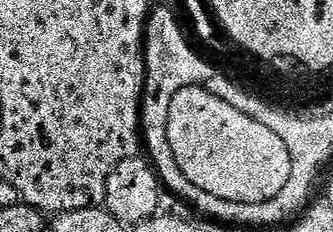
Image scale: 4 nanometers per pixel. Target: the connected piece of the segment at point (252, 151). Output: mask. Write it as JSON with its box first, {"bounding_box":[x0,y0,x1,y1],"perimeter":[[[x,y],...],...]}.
{"bounding_box":[168,85,293,203],"perimeter":[[[193,85],[175,95],[168,134],[183,175],[219,199],[263,203],[275,199],[291,179],[293,156],[280,132],[217,98],[208,87]]]}

